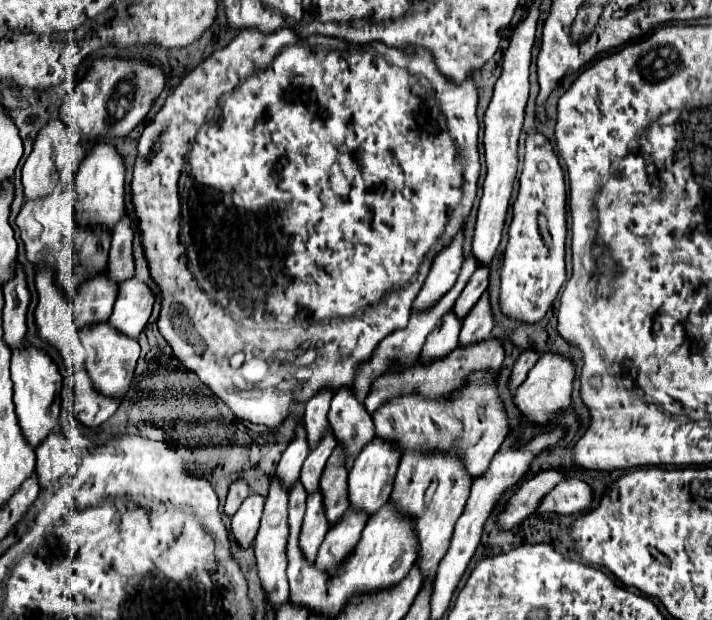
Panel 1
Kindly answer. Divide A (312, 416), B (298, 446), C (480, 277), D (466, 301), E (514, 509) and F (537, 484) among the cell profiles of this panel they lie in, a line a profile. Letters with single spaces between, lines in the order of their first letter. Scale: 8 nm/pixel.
A
B
C D
E F

